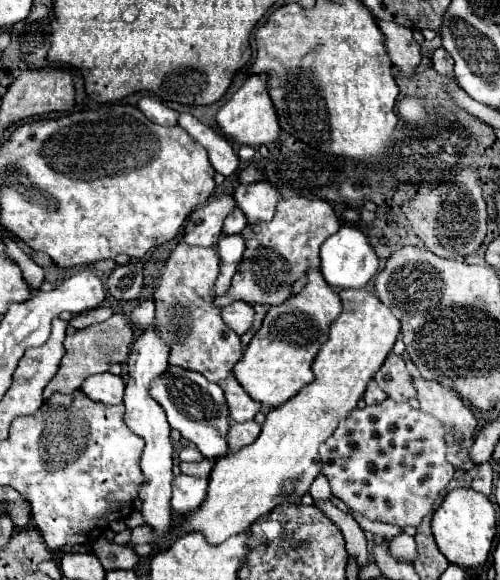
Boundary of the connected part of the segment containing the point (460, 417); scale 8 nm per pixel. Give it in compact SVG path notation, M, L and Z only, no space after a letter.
M414 378L414 386L418 390L418 402L422 406L424 412L432 414L434 418L438 418L444 428L446 428L446 444L448 444L448 462L456 468L456 470L464 470L470 472L472 468L476 468L474 462L470 462L470 446L474 444L474 432L476 432L476 418L470 412L470 408L462 402L462 398L458 394L454 394L450 388L440 386L434 380L424 380L424 378Z

